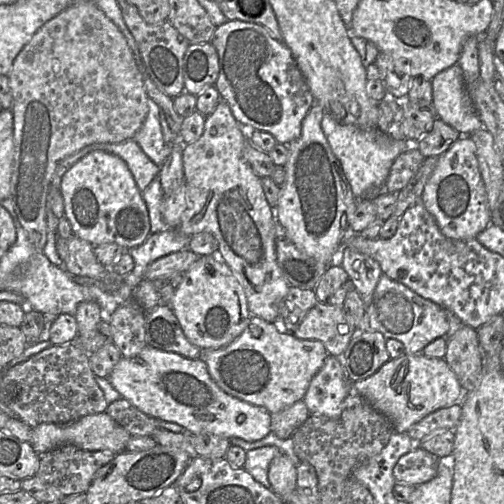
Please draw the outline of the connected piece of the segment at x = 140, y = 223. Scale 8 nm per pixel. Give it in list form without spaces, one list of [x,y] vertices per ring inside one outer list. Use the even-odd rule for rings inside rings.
[[[94,150],[77,161],[62,177],[60,192],[65,217],[73,234],[94,247],[115,243],[131,250],[151,234],[148,209],[127,164],[109,152]]]

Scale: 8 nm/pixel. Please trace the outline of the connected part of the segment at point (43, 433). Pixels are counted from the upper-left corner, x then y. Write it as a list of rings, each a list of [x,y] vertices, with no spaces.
[[[106,412],[86,415],[73,423],[42,423],[32,429],[32,447],[36,453],[43,453],[62,445],[74,445],[87,451],[112,451],[115,454],[126,450],[132,435]]]

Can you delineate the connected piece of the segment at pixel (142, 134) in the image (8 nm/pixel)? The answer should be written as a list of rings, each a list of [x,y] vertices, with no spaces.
[[[149,97],[147,103],[148,113],[133,139],[157,166],[161,166],[170,155],[173,145],[163,139],[158,105]]]

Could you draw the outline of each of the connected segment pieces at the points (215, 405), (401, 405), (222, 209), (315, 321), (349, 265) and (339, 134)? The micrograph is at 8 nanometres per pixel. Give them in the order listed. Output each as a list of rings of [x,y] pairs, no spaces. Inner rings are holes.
[[[146,345],[133,357],[121,357],[107,379],[140,411],[155,419],[177,423],[189,434],[208,433],[255,442],[271,432],[271,413],[223,391],[211,378],[202,358],[189,359]]]
[[[422,352],[406,354],[389,359],[374,374],[368,378],[353,383],[353,391],[365,398],[375,409],[385,415],[392,423],[394,431],[405,433],[411,426],[419,422],[428,414],[441,408],[448,408],[455,403],[462,402],[464,391],[453,370],[444,358],[428,357]]]
[[[221,99],[215,110],[208,116],[206,116],[203,133],[198,140],[195,142],[183,145],[183,171],[184,171],[184,183],[186,186],[186,202],[187,206],[183,212],[180,220],[180,224],[176,229],[178,232],[181,232],[185,235],[193,236],[200,232],[208,232],[212,234],[218,242],[218,251],[224,262],[229,266],[234,276],[237,278],[241,286],[243,287],[246,297],[248,308],[251,315],[261,317],[267,322],[273,323],[279,314],[279,303],[287,295],[290,285],[286,282],[276,258],[276,249],[275,249],[275,228],[274,228],[274,217],[275,209],[272,208],[264,194],[261,178],[258,177],[252,170],[251,166],[245,160],[243,156],[244,144],[247,140],[246,129],[244,129],[238,121],[233,116],[229,104]]]
[[[318,301],[293,335],[298,339],[319,340],[329,355],[341,357],[356,330],[343,307]]]
[[[349,247],[341,249],[341,266],[348,274],[354,289],[361,295],[365,311],[383,271],[380,264],[373,258]]]
[[[325,113],[321,128],[332,152],[339,160],[345,177],[355,198],[364,198],[366,192],[381,188],[386,182],[392,164],[402,153],[413,148],[416,142],[412,139],[397,140],[378,128],[361,128],[352,124],[340,124]]]

